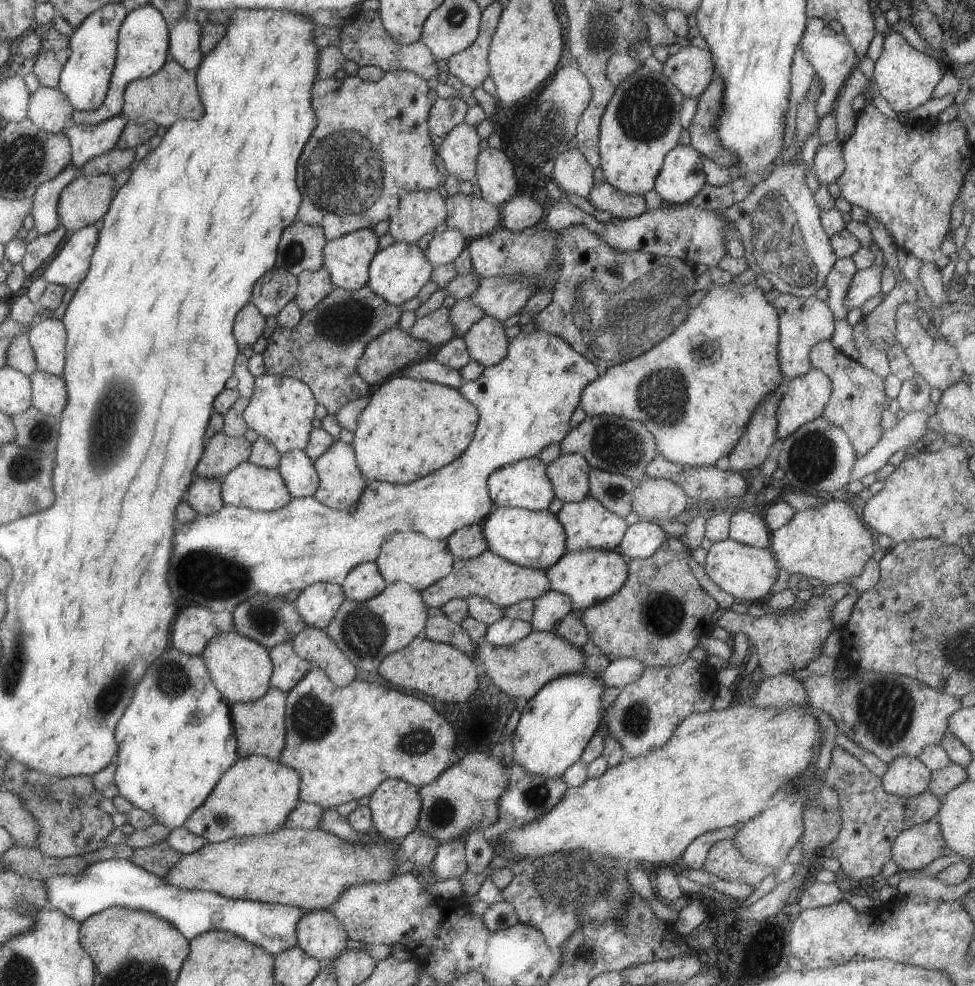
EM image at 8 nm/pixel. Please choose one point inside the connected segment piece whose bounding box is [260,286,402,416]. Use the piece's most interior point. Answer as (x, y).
(321, 351)

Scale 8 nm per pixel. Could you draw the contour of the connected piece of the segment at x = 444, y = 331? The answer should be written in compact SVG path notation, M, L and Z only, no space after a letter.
M441 306L426 316L417 317L408 332L417 340L425 340L432 348L437 344L446 344L453 338L449 308Z

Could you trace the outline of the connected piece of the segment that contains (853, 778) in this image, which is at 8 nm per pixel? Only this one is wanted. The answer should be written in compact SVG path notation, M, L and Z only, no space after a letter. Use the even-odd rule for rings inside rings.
M836 746L831 750L829 768L823 777L825 784L833 788L838 796L841 827L837 838L823 846L820 855L836 859L847 881L880 876L881 867L891 860L891 846L895 838L903 830L934 820L941 806L927 790L909 798L887 794L880 778L871 775L855 756ZM845 775L850 777L850 782L841 780Z

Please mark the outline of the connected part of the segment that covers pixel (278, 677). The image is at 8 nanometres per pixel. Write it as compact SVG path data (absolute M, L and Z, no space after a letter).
M290 642L275 645L269 649L268 655L272 662L269 684L284 693L293 688L305 673L313 668L313 664L308 660L295 654Z

